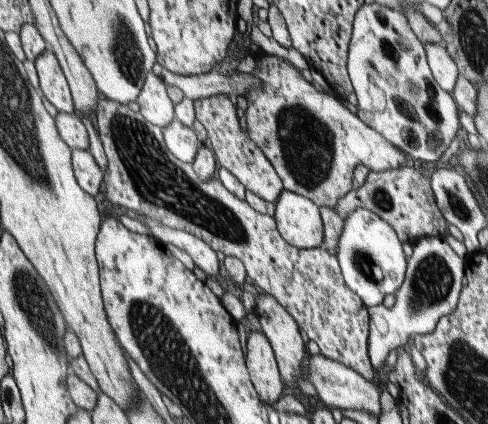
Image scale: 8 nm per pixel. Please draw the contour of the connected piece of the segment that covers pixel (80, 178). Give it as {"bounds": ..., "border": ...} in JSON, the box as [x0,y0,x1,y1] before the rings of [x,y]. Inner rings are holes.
{"bounds":[72,149,104,195],"border":[[[72,149],[72,169],[78,185],[86,193],[96,195],[102,189],[104,171],[100,169],[98,161],[94,159],[94,155],[90,155],[88,149]]]}

